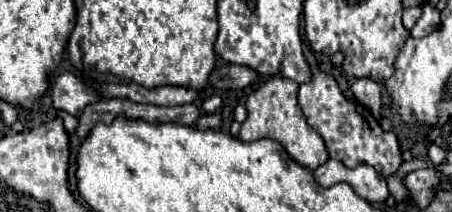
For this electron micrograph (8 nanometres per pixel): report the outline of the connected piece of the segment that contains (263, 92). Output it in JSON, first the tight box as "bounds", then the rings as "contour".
{"bounds":[238,77,328,171],"contour":[[[272,77],[272,79],[264,81],[256,91],[252,91],[248,95],[248,101],[246,101],[248,117],[242,123],[238,137],[242,141],[256,141],[262,137],[276,139],[278,143],[282,143],[290,151],[290,157],[296,163],[314,171],[316,167],[320,167],[320,163],[328,161],[328,149],[326,149],[324,139],[320,139],[320,135],[306,123],[304,113],[300,111],[296,97],[298,97],[298,83],[296,81],[286,79],[286,77]]]}

